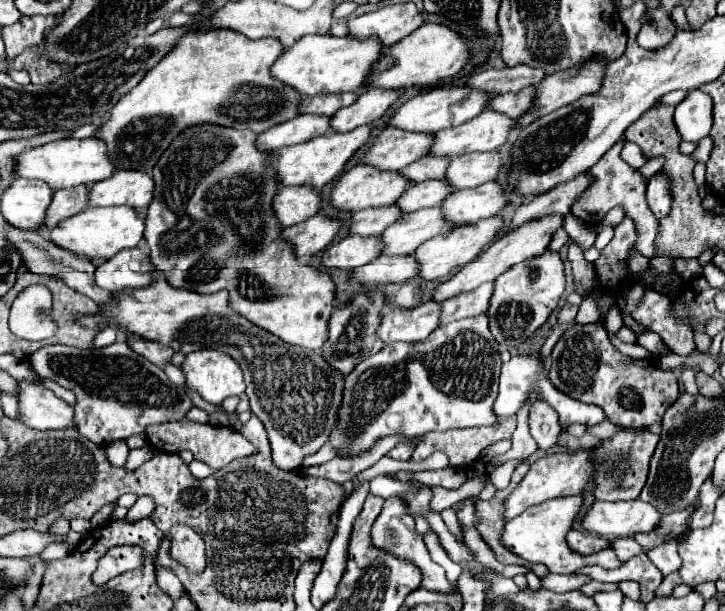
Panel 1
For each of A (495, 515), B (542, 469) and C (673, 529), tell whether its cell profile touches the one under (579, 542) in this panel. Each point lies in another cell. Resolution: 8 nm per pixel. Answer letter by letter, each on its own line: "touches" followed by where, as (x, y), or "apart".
A: apart
B: apart
C: apart

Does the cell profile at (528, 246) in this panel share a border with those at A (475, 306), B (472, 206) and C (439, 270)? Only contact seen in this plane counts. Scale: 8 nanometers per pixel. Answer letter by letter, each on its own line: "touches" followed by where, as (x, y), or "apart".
A: touches (467, 291)
B: apart
C: touches (474, 259)

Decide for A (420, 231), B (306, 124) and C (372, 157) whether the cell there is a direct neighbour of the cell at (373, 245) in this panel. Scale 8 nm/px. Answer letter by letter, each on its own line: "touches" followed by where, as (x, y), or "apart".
A: touches (381, 244)
B: apart
C: apart

